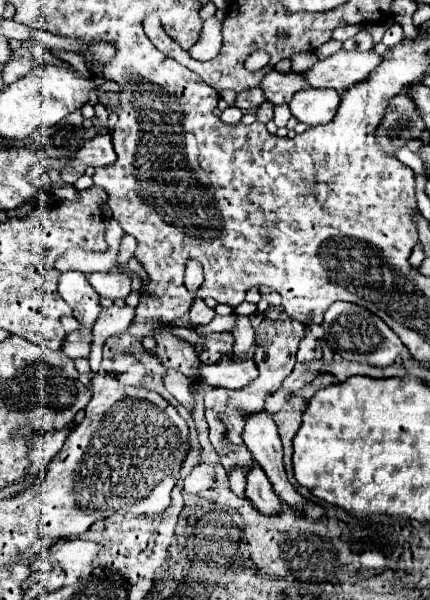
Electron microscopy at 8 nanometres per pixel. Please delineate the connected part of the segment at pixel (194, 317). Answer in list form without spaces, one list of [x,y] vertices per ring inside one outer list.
[[[197,299],[191,307],[191,325],[199,327],[199,325],[209,325],[211,319],[215,317],[215,311],[209,309],[201,299]]]

